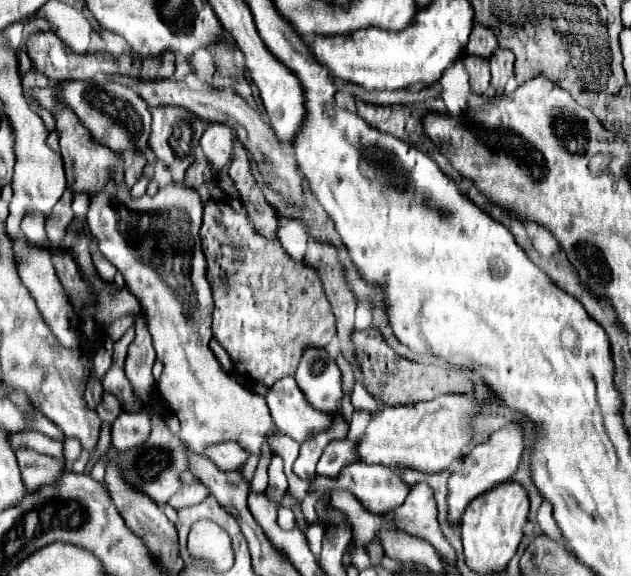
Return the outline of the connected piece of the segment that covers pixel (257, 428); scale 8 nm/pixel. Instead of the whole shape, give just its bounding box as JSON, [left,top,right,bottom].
[87,183,275,455]

